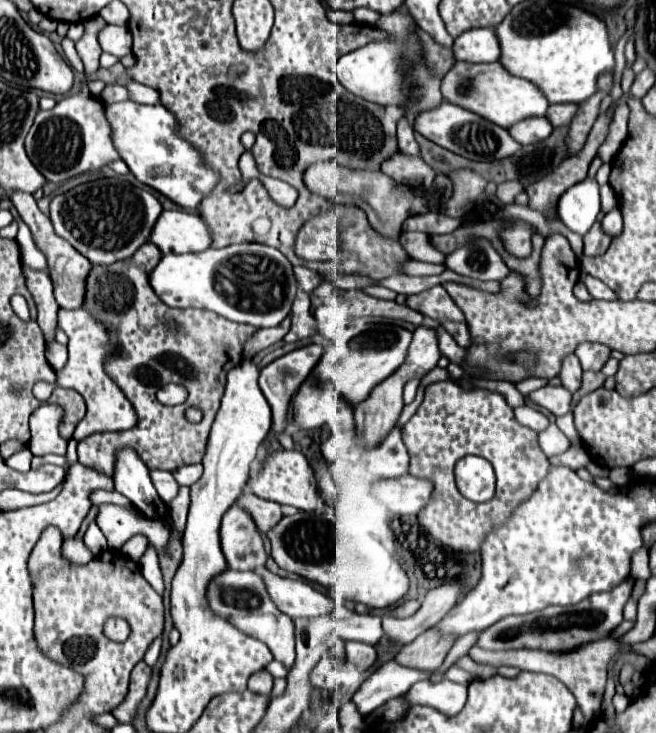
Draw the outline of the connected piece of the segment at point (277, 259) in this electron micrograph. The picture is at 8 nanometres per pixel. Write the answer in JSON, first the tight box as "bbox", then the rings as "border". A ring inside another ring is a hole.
{"bbox":[149,244,297,328],"border":[[[231,244],[225,248],[211,248],[211,250],[203,250],[203,252],[195,252],[195,254],[167,254],[159,260],[159,264],[155,266],[155,270],[149,274],[149,284],[155,290],[155,294],[171,308],[205,308],[211,312],[217,312],[219,316],[237,322],[237,324],[249,324],[255,328],[273,328],[279,326],[289,310],[291,304],[297,296],[297,280],[293,274],[293,266],[291,262],[275,248],[265,246],[265,244]],[[257,258],[257,262],[261,264],[261,260],[271,260],[271,274],[259,274],[257,282],[257,290],[253,290],[253,304],[251,304],[251,262]],[[221,276],[225,280],[229,280],[231,288],[235,286],[235,294],[227,294],[227,292],[217,292],[215,284],[219,282],[221,286]]]}

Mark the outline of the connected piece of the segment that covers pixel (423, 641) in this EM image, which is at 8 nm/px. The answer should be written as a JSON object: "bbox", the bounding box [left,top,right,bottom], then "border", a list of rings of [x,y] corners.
{"bbox":[395,628,457,672],"border":[[[433,628],[433,630],[423,632],[419,638],[415,638],[415,642],[409,642],[407,646],[403,646],[395,654],[395,660],[397,664],[407,666],[407,668],[433,672],[443,664],[455,640],[457,636],[443,636]]]}

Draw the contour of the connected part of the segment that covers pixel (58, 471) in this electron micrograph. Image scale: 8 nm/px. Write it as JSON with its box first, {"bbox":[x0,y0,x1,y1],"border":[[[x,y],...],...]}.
{"bbox":[7,464,65,494],"border":[[[43,464],[35,470],[35,474],[9,474],[7,470],[7,488],[19,488],[31,494],[49,492],[55,486],[59,486],[65,478],[65,468]]]}

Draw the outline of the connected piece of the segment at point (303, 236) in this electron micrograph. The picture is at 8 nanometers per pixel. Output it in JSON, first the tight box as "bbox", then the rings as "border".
{"bbox":[295,210,339,260],"border":[[[325,210],[299,228],[295,254],[299,254],[303,260],[333,260],[337,258],[339,246],[337,214],[333,210]]]}

